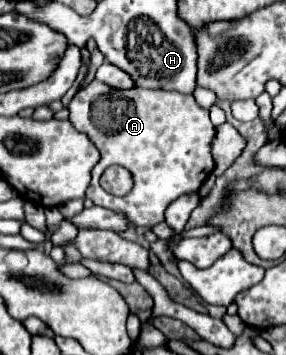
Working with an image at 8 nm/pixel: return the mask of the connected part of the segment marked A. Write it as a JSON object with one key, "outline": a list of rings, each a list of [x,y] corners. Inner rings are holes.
{"outline":[[[92,80],[78,90],[68,110],[72,126],[84,132],[102,156],[92,168],[92,182],[86,190],[86,198],[96,206],[124,214],[134,226],[152,228],[164,222],[166,208],[176,198],[200,190],[214,168],[210,140],[216,130],[208,118],[208,110],[198,106],[192,94],[136,86],[130,90],[116,90]],[[112,164],[124,166],[132,174],[134,186],[126,196],[112,196],[100,186],[100,176]]]}

